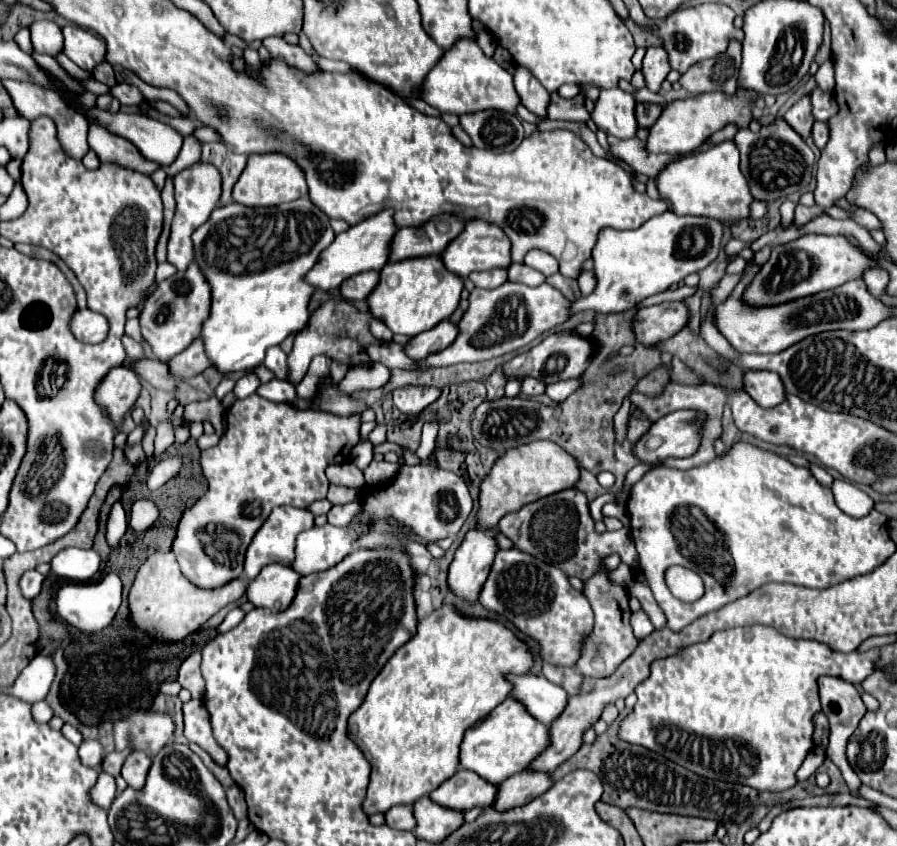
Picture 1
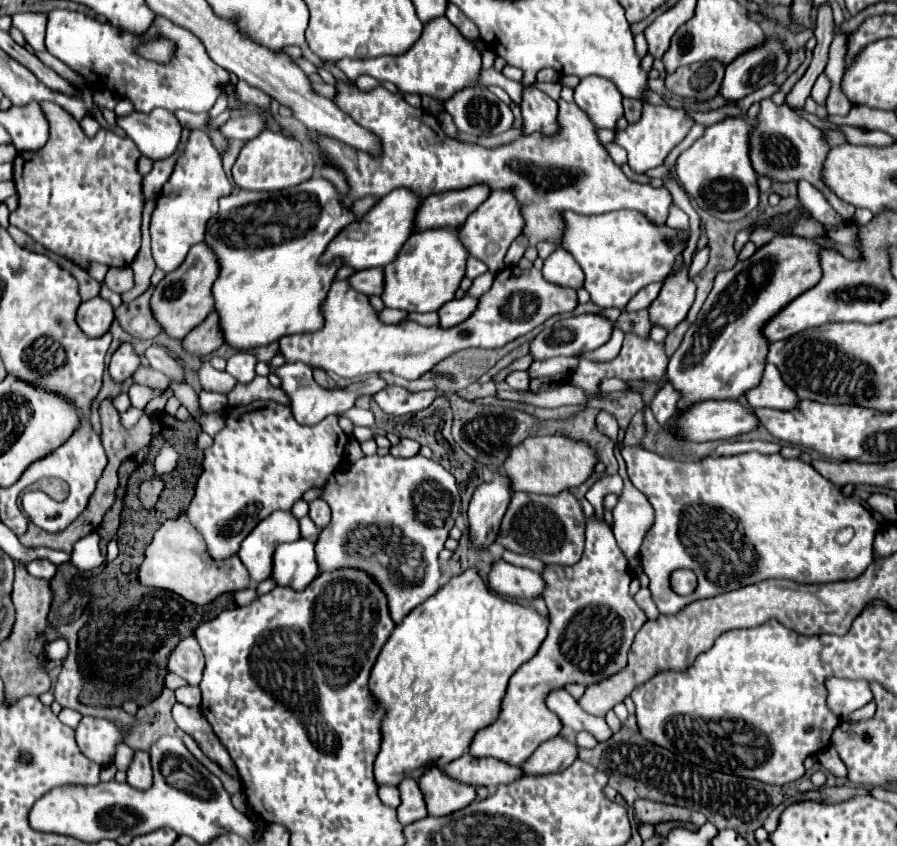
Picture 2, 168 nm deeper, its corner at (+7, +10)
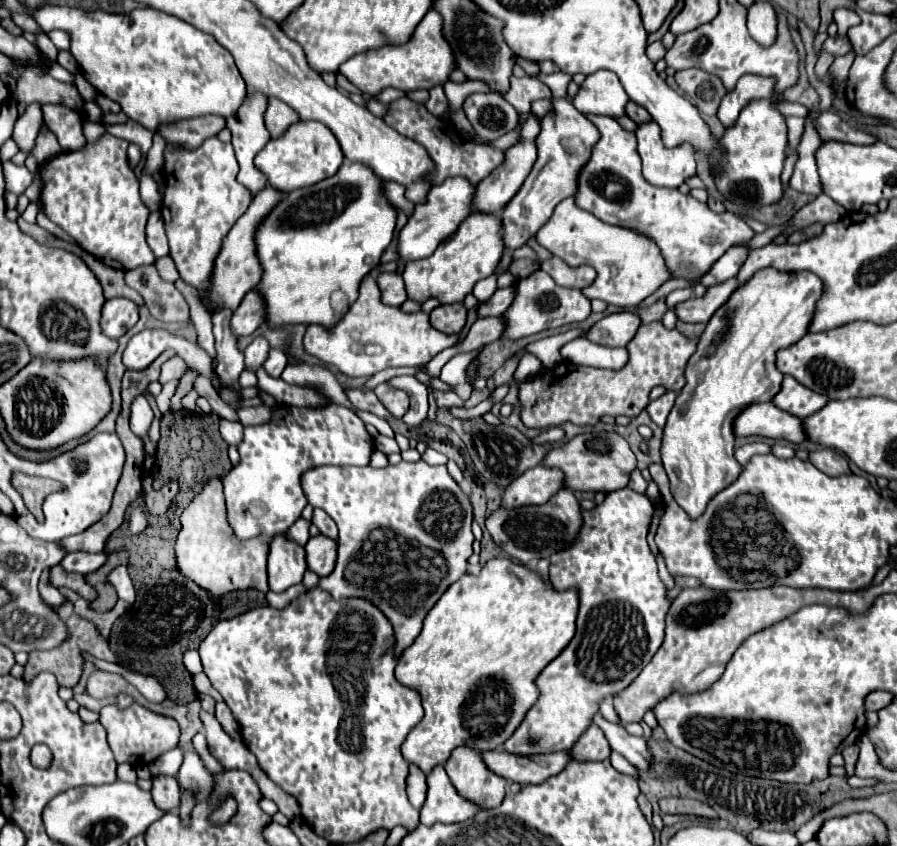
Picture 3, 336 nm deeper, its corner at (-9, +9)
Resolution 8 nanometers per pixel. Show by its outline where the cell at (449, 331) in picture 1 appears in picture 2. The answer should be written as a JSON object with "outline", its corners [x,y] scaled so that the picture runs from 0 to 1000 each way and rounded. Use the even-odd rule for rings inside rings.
{"outline":[[[517,349],[515,353],[504,353],[488,368],[491,387],[499,389],[499,387],[506,387],[506,384],[515,382],[517,377],[522,377],[522,372],[526,372],[526,368],[531,365],[531,358],[533,358],[533,353],[528,353],[524,349]]]}

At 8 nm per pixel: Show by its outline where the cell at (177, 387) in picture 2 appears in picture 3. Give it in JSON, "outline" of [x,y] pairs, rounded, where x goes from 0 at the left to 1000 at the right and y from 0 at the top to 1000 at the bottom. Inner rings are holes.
{"outline":[[[245,496],[245,513],[247,518],[256,525],[256,527],[265,527],[270,520],[270,501],[263,499],[254,499],[254,496]]]}

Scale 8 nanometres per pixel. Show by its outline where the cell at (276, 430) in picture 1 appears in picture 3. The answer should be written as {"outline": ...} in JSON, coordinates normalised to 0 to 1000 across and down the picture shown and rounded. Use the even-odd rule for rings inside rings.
{"outline":[[[368,478],[363,482],[328,482],[328,480],[310,480],[308,489],[301,499],[290,504],[274,504],[272,506],[272,522],[268,525],[265,534],[270,544],[261,551],[254,563],[250,565],[250,586],[254,598],[254,617],[259,619],[265,636],[283,636],[283,634],[308,634],[319,629],[337,608],[341,591],[334,577],[334,563],[341,553],[372,548],[372,551],[410,551],[415,539],[415,515],[410,513],[406,499],[388,482]]]}

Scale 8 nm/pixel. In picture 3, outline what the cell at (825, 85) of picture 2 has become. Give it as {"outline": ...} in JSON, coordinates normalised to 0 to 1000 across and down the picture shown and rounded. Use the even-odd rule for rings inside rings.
{"outline":[[[934,9],[930,14],[930,24],[934,28],[933,39],[938,45],[944,45],[945,34],[960,27],[960,21],[955,17],[952,17],[950,12],[943,12],[943,9]]]}

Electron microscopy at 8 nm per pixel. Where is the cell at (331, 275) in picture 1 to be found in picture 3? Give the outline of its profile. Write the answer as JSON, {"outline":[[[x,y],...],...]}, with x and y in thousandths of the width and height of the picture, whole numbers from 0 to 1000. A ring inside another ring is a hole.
{"outline":[[[517,208],[495,213],[495,217],[484,220],[477,229],[477,236],[464,243],[462,253],[455,258],[453,267],[446,274],[446,281],[444,281],[446,284],[446,305],[457,310],[464,305],[479,303],[488,293],[488,288],[497,284],[499,279],[504,279],[511,272],[513,262],[524,255],[528,227],[531,227],[531,220],[526,220],[524,213],[520,213]]]}

